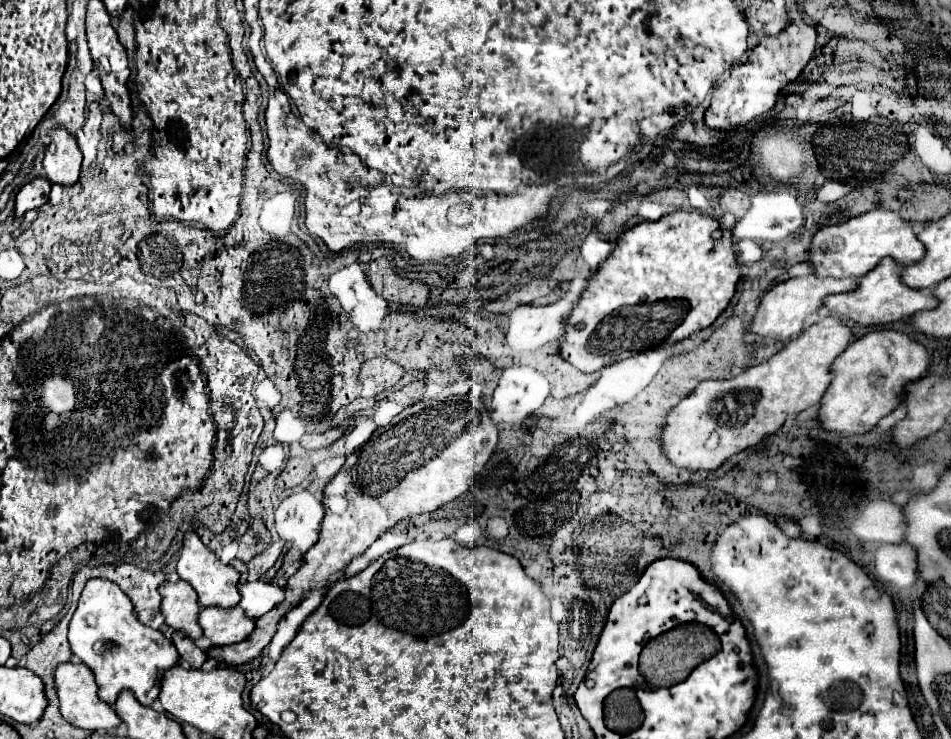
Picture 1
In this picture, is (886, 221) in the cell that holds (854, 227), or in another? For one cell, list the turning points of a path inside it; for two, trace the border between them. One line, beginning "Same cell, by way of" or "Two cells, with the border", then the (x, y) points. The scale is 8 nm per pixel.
Same cell, by way of (882, 216)

